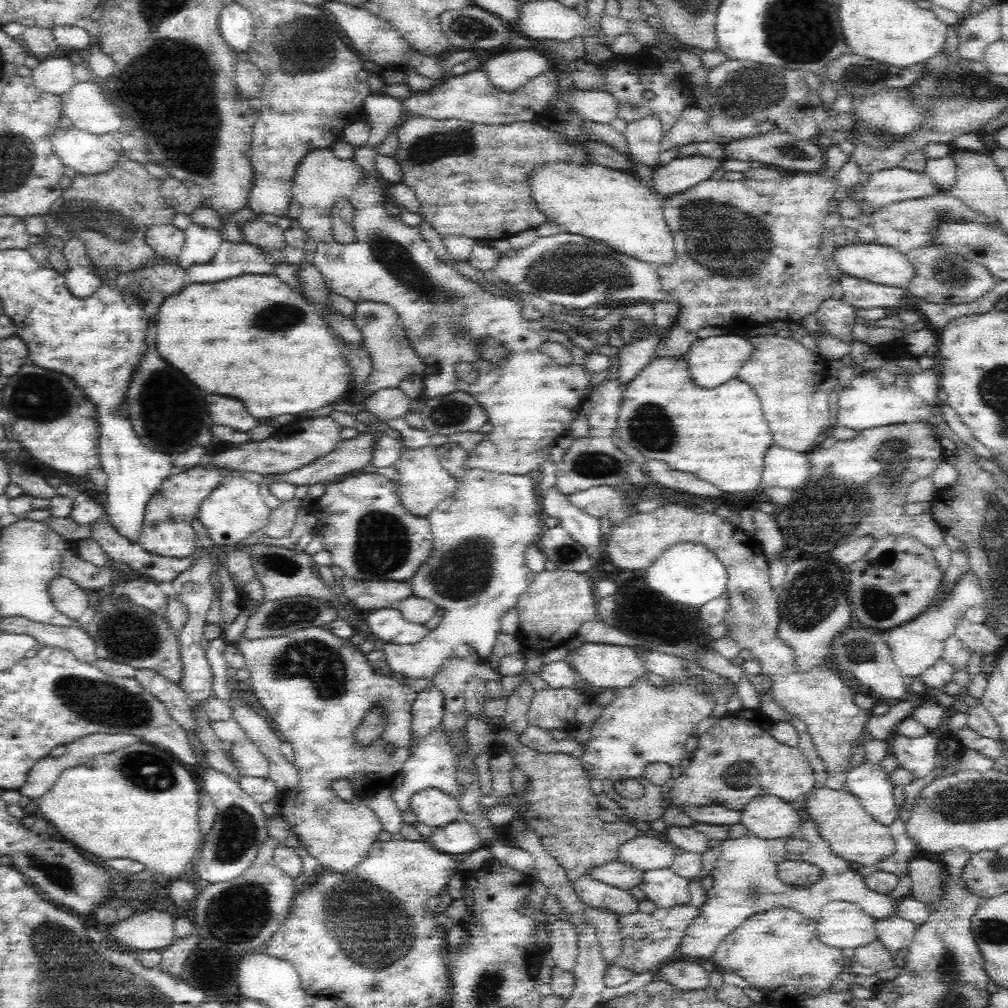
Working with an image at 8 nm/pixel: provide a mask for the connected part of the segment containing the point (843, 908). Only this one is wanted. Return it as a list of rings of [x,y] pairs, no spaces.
[[[830,902],[816,920],[816,935],[826,947],[856,949],[878,939],[877,921],[855,904]]]

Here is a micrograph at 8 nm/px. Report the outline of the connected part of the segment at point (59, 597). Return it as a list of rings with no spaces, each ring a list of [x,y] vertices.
[[[56,576],[48,582],[48,593],[52,605],[64,616],[76,620],[91,606],[86,590],[65,576]]]

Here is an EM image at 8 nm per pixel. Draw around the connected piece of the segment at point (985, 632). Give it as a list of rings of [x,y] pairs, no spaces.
[[[962,619],[957,626],[955,635],[963,642],[968,649],[969,660],[967,662],[966,671],[968,671],[968,684],[970,688],[972,682],[982,670],[982,658],[990,653],[998,653],[1000,646],[1004,644],[1004,640],[998,639],[986,627],[985,623],[970,623],[967,619]]]

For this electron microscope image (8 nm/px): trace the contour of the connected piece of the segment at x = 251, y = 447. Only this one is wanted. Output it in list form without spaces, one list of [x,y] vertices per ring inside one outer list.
[[[326,415],[325,417],[314,417],[310,421],[303,421],[298,424],[302,430],[284,438],[284,440],[262,440],[262,442],[247,442],[237,445],[236,448],[228,452],[218,452],[218,456],[213,456],[209,463],[212,467],[235,470],[241,474],[280,474],[290,470],[300,469],[304,465],[311,464],[314,460],[332,452],[334,448],[342,441],[342,427]]]

